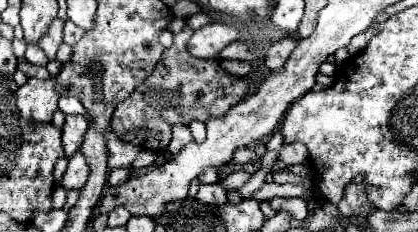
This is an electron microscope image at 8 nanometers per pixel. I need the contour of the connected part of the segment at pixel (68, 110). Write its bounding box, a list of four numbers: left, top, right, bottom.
[59,98,91,120]

